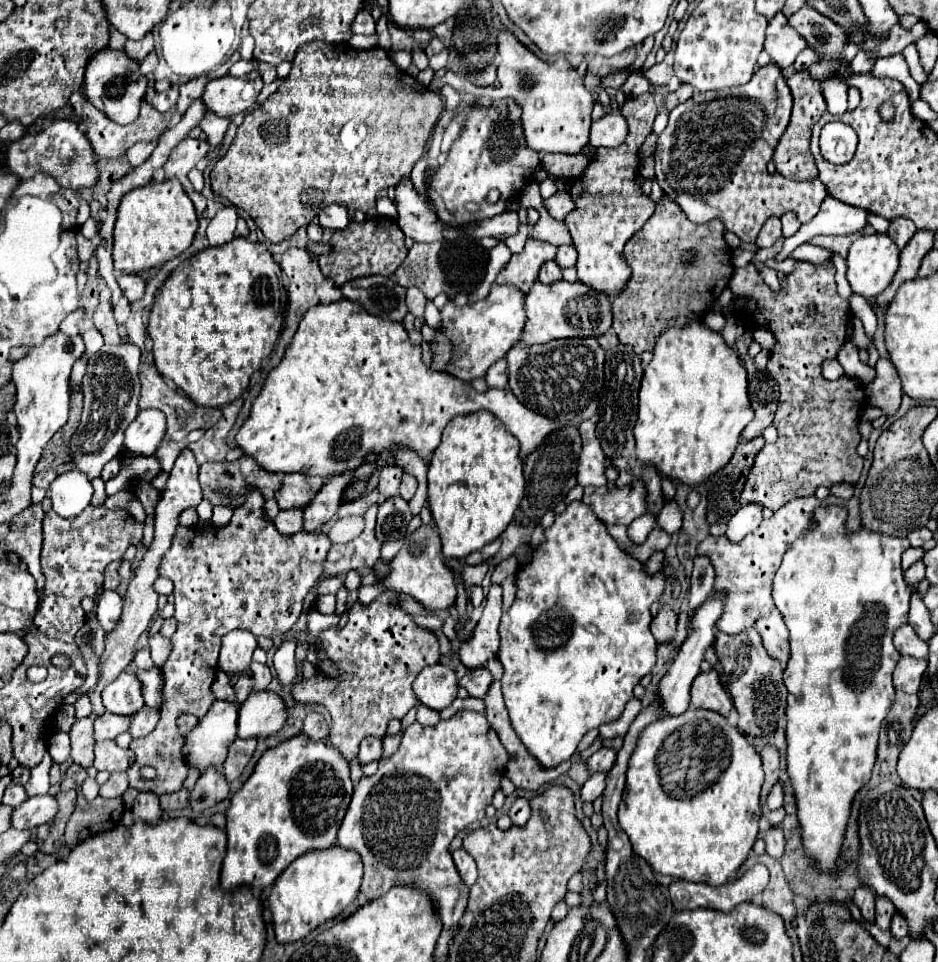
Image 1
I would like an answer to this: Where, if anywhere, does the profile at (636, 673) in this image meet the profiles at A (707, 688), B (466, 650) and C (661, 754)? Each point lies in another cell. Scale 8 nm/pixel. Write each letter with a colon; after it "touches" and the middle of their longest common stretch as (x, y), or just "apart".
A: apart
B: touches (497, 634)
C: apart

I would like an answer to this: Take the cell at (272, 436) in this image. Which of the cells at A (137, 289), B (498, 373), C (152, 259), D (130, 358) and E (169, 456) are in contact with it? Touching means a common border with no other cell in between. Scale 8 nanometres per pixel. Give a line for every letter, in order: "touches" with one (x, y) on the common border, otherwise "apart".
A: apart
B: touches (498, 387)
C: apart
D: apart
E: apart

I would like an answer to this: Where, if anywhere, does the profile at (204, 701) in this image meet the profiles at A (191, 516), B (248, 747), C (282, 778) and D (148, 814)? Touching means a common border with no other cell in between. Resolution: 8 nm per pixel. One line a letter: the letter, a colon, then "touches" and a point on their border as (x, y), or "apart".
A: touches (187, 527)
B: apart
C: apart
D: touches (149, 792)

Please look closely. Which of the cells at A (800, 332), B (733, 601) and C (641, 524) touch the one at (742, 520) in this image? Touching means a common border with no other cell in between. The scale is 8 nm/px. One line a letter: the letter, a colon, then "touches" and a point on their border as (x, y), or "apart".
A: touches (753, 504)
B: touches (743, 537)
C: apart

